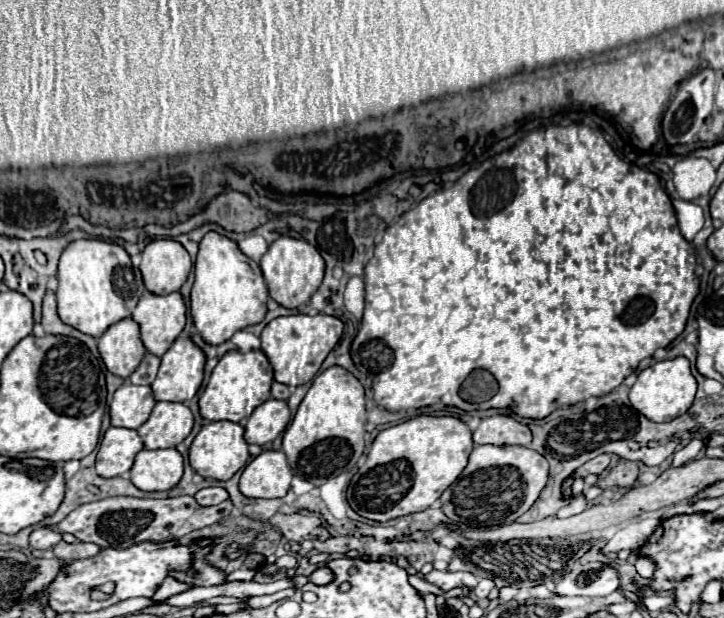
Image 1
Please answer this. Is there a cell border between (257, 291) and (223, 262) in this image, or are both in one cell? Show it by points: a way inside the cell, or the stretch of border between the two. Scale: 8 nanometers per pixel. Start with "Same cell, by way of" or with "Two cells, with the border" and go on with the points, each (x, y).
Same cell, by way of (239, 289)

